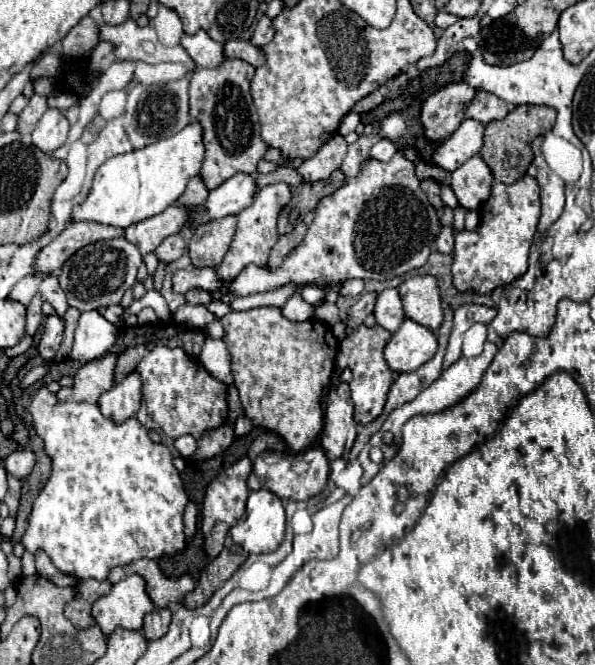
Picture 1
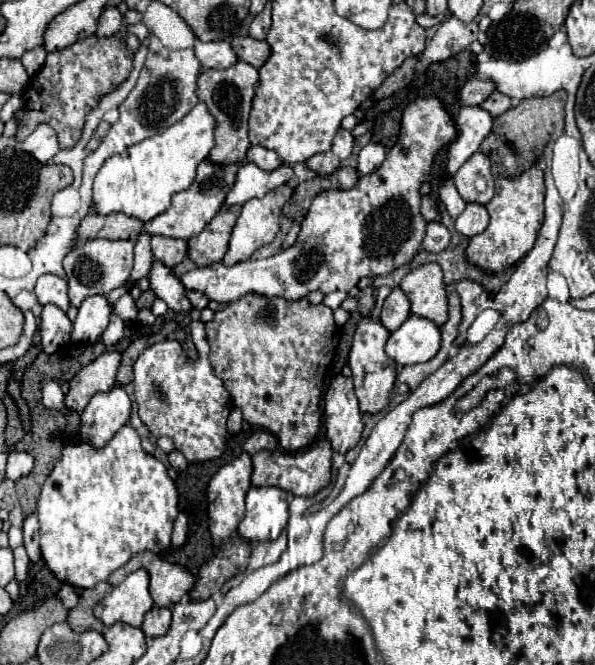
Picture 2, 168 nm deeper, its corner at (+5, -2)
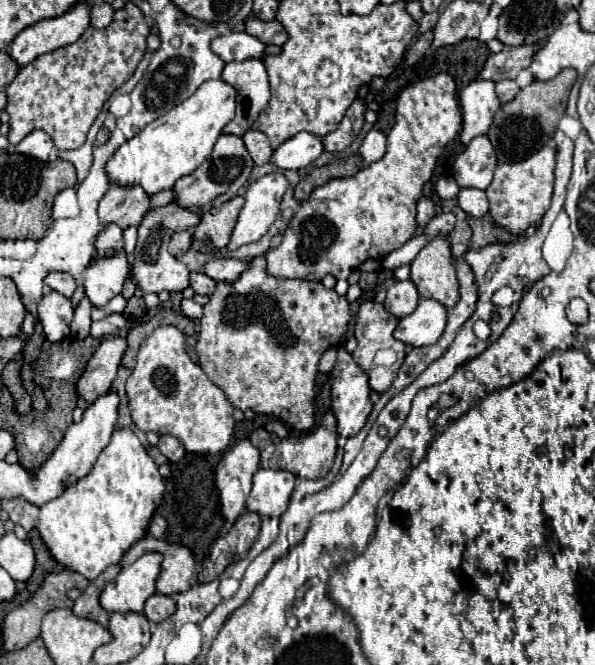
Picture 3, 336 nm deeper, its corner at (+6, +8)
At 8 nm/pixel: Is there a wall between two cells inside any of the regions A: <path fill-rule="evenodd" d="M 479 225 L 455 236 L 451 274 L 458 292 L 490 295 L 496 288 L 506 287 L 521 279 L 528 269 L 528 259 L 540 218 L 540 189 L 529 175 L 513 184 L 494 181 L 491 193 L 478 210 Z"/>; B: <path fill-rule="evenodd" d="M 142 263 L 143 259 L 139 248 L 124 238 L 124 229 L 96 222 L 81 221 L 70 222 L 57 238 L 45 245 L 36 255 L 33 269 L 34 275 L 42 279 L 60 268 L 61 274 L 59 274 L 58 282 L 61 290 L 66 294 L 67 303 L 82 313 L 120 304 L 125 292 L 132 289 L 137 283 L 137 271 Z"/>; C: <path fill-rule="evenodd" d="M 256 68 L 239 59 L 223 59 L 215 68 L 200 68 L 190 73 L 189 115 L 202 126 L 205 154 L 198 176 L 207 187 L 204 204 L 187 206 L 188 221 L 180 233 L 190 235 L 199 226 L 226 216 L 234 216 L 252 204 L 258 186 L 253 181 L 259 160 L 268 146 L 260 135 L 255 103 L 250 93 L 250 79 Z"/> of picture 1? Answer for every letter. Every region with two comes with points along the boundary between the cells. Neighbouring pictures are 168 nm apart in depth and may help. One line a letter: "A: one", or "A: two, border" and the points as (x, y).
A: one
B: two, border (123, 236), (119, 235), (88, 243), (77, 249), (62, 264), (61, 268)
C: two, border (252, 175), (250, 173), (235, 173), (208, 191)

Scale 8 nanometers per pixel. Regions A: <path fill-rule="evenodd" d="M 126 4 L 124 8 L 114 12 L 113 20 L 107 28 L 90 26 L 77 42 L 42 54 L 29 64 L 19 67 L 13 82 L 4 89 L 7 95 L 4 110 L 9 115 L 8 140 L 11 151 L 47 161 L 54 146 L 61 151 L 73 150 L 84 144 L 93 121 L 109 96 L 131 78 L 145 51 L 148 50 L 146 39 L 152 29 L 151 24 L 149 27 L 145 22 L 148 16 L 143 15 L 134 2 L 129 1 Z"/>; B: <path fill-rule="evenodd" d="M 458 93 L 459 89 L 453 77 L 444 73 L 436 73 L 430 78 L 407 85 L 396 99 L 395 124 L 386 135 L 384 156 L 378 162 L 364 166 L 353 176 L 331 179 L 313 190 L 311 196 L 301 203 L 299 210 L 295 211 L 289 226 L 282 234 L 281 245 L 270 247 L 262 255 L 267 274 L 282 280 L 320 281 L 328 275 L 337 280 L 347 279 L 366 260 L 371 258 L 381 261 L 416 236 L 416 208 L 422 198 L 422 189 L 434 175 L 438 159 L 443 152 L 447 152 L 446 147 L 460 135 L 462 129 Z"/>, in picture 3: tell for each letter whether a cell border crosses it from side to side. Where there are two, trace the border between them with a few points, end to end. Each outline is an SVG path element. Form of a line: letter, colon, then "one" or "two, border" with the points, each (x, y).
A: two, border (54, 145), (52, 139), (42, 129), (37, 128), (29, 131), (11, 146)
B: one

